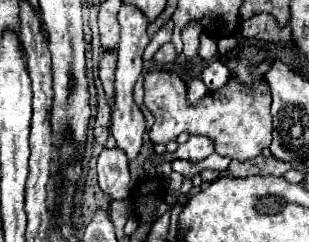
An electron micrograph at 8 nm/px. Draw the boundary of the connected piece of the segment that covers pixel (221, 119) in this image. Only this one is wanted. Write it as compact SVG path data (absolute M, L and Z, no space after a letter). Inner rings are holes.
M246 46L244 52L230 54L226 68L230 72L228 82L216 92L206 92L194 106L186 102L186 82L174 70L152 70L144 74L144 104L154 116L150 128L150 140L154 144L168 144L176 140L182 132L202 134L214 140L216 152L234 160L256 158L272 142L272 116L270 116L270 92L268 82L254 74L254 66L262 64L266 52L256 46ZM256 54L260 54L256 58Z

